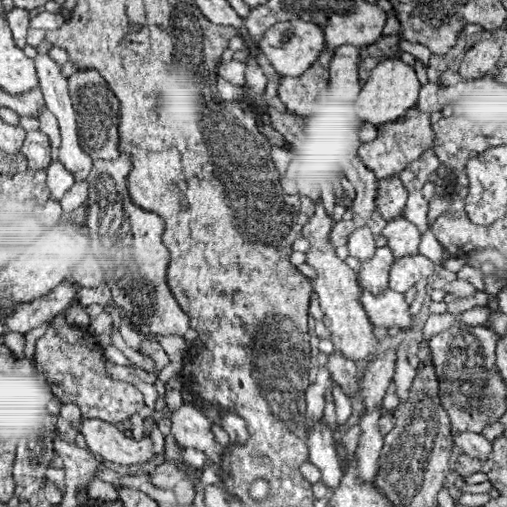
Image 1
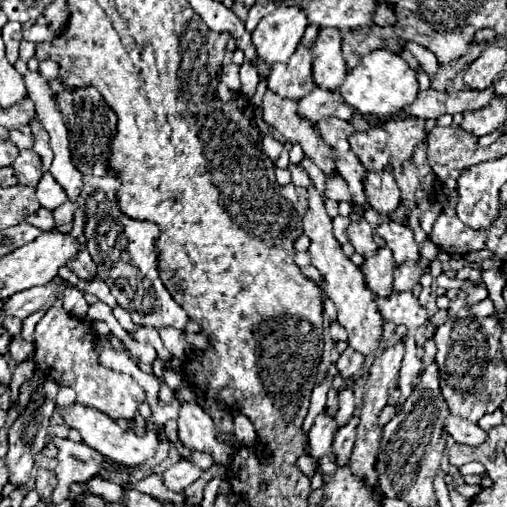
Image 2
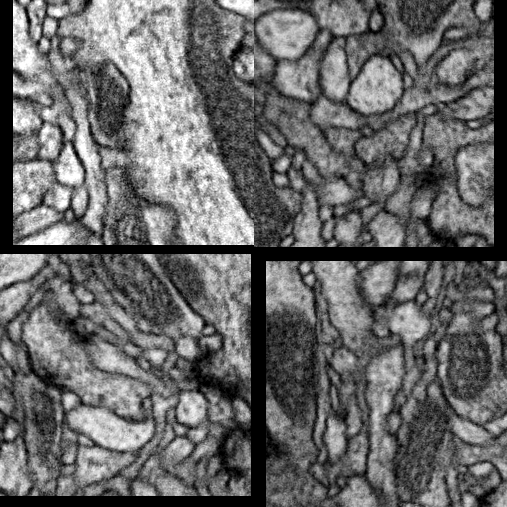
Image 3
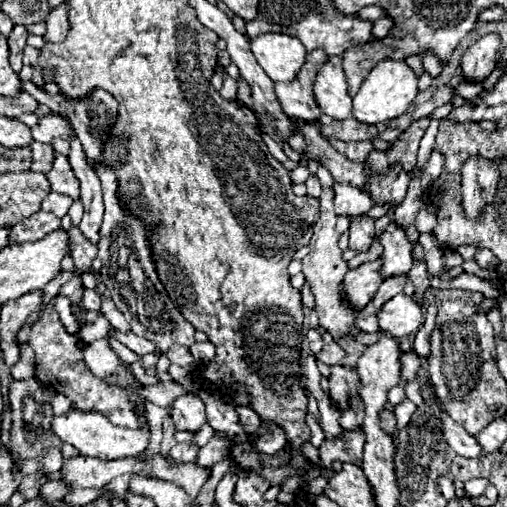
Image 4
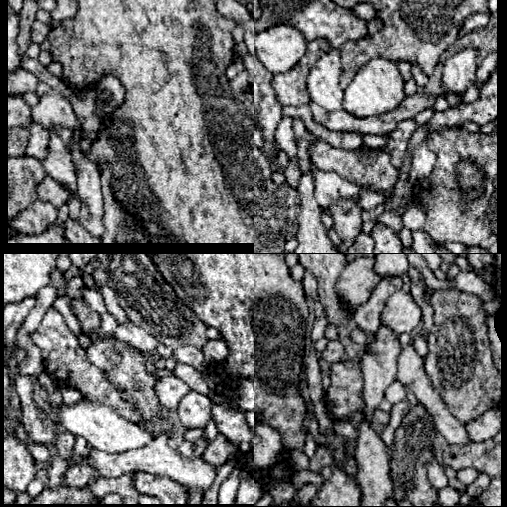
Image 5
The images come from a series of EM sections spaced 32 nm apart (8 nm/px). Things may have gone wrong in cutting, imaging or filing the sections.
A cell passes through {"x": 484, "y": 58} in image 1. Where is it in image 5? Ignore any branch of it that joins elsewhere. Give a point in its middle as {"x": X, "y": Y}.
{"x": 460, "y": 72}

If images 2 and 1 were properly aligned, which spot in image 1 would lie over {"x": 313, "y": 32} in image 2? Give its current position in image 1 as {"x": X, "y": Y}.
{"x": 328, "y": 50}

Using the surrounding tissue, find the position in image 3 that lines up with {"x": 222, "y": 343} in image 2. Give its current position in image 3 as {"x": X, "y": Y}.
{"x": 229, "y": 340}

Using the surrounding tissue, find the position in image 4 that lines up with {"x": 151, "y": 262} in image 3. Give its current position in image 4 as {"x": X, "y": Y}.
{"x": 151, "y": 269}

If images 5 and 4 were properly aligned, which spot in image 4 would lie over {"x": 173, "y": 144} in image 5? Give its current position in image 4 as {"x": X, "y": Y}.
{"x": 168, "y": 153}

